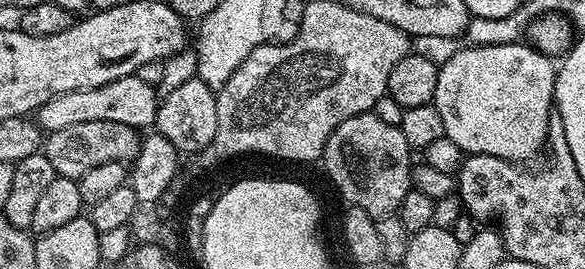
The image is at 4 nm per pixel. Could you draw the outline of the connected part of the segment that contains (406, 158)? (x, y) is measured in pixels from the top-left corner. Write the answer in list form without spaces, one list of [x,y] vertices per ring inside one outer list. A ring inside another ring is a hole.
[[[367,111],[342,121],[342,125],[338,125],[338,129],[330,133],[322,156],[324,171],[328,174],[329,181],[336,186],[337,193],[345,199],[345,204],[362,209],[375,220],[381,219],[384,215],[394,215],[399,212],[402,197],[406,197],[406,193],[413,190],[412,168],[414,166],[413,152],[408,146],[406,137],[402,137],[400,126],[393,120],[391,123],[390,120],[376,114]]]

